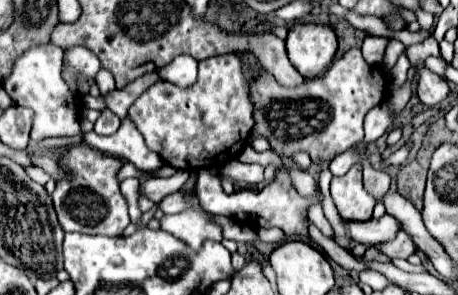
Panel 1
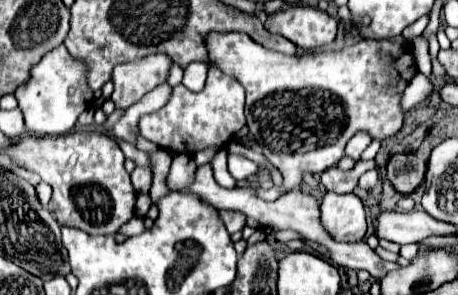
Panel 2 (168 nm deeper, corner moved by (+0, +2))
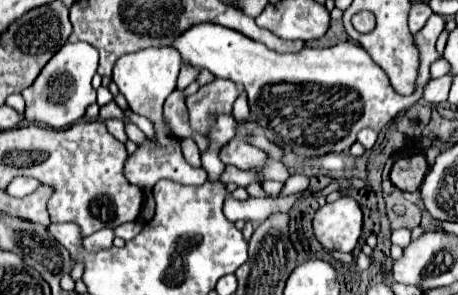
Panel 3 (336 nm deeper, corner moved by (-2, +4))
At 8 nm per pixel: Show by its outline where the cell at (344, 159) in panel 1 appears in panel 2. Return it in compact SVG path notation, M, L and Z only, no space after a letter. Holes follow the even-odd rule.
M358 132L354 134L354 138L350 138L348 146L346 146L346 156L352 156L354 160L360 158L360 154L368 148L368 144L372 142L372 138L366 132Z

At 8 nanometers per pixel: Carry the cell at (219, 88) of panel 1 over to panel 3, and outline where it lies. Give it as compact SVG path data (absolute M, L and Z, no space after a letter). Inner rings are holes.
M216 78L214 82L202 86L196 94L186 96L190 128L198 134L208 134L220 114L232 114L232 104L240 90L232 80Z

